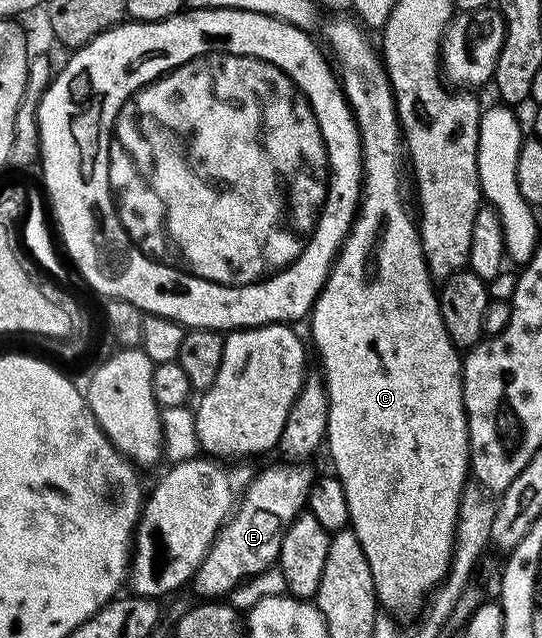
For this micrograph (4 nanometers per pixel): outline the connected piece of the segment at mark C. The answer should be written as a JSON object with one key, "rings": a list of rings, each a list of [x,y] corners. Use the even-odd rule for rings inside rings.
{"rings":[[[339,16],[327,30],[327,42],[335,49],[334,61],[343,65],[341,70],[341,85],[351,112],[355,115],[355,123],[359,129],[359,143],[363,146],[363,188],[361,201],[351,224],[347,239],[331,265],[331,274],[323,291],[317,296],[315,305],[309,315],[311,322],[311,338],[315,341],[315,350],[319,353],[319,362],[324,382],[327,383],[327,399],[329,400],[329,424],[327,425],[326,449],[331,449],[331,458],[335,461],[334,477],[341,480],[341,488],[345,488],[345,500],[349,504],[349,526],[355,531],[357,540],[361,540],[361,549],[365,552],[365,560],[369,560],[369,572],[373,572],[375,597],[380,607],[392,615],[415,614],[424,609],[429,595],[446,579],[447,569],[451,567],[451,555],[455,553],[455,525],[459,519],[459,501],[463,495],[463,487],[468,485],[471,468],[471,445],[469,444],[469,428],[467,413],[463,403],[463,358],[460,351],[449,340],[449,332],[445,332],[445,324],[441,320],[439,295],[436,283],[431,281],[431,274],[425,264],[423,249],[419,243],[419,227],[413,217],[413,210],[407,207],[403,199],[403,166],[405,170],[405,146],[399,128],[399,117],[395,111],[395,94],[387,79],[387,69],[383,66],[380,51],[371,47],[367,39],[368,31],[358,21],[350,22],[347,16]]]}

